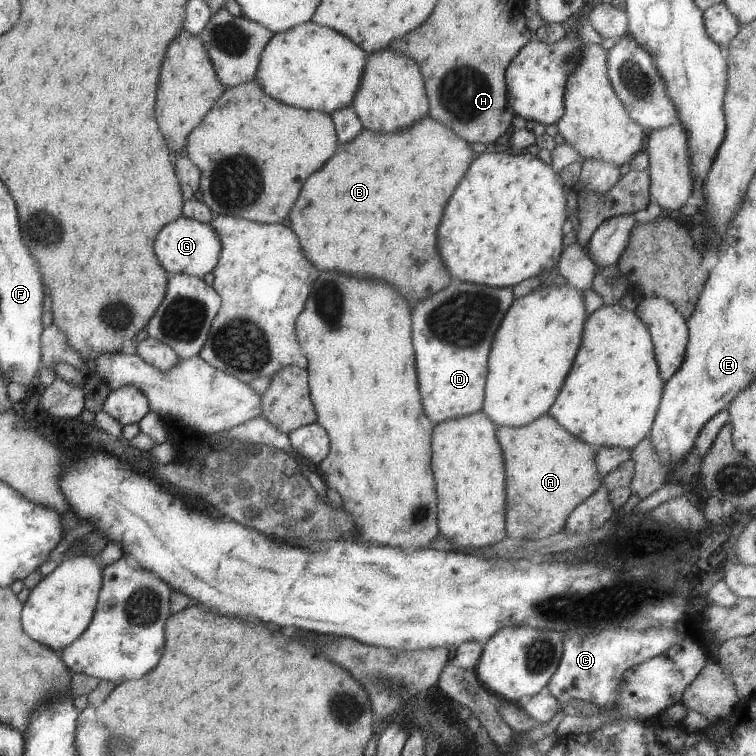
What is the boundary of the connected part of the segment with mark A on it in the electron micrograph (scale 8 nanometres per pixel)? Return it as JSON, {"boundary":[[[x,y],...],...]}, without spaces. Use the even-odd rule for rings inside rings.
{"boundary":[[[548,412],[518,427],[498,426],[496,439],[500,447],[503,448],[505,500],[507,500],[507,504],[505,504],[507,506],[505,532],[511,538],[540,539],[559,532],[564,528],[567,515],[602,484],[603,476],[595,464],[598,447],[576,439],[562,426],[559,426],[559,423]]]}

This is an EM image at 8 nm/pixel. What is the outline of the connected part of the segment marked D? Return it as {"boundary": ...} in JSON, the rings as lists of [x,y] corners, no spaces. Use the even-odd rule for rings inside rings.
{"boundary":[[[453,279],[441,292],[420,300],[411,312],[411,342],[417,386],[432,424],[481,410],[487,352],[502,316],[514,301],[511,287],[489,288]]]}

